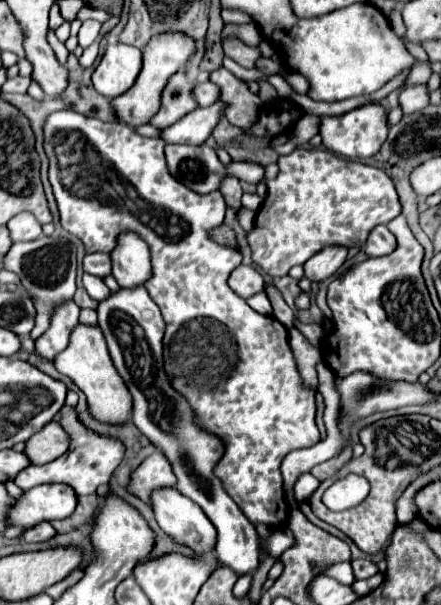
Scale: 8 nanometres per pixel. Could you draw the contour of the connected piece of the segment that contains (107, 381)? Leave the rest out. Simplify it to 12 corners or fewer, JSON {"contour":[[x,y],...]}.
{"contour":[[79,324],[55,368],[85,390],[103,424],[129,422],[133,398],[103,332]]}

